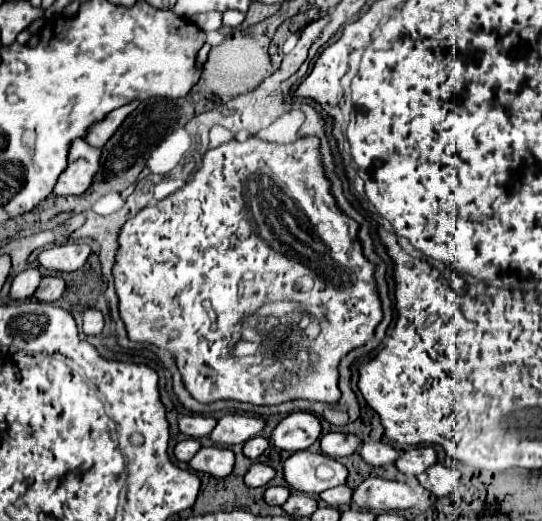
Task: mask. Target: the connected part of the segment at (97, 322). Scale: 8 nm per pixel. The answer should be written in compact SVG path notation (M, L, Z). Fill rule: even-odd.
M88 308L88 310L84 312L84 326L82 326L84 334L86 334L86 336L96 336L96 334L102 332L102 328L104 328L102 312L96 310L96 308Z

